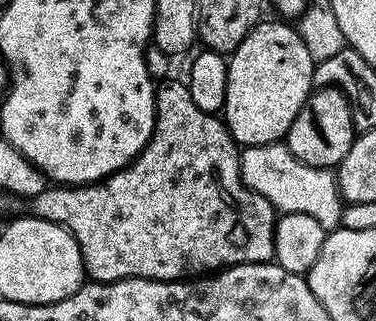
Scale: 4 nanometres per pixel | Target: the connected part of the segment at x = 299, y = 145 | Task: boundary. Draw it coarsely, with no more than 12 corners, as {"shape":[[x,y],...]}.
{"shape":[[315,89],[285,144],[334,170],[356,136],[340,89]]}

